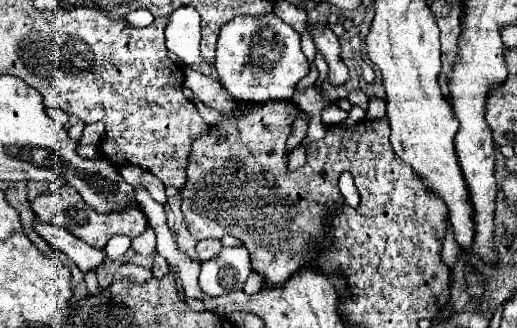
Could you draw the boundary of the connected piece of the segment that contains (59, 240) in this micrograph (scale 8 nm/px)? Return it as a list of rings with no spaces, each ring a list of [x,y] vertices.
[[[34,221],[34,231],[44,241],[48,241],[50,245],[54,245],[62,253],[66,253],[78,265],[80,271],[96,269],[104,261],[104,251],[102,249],[96,249],[96,247],[88,245],[86,241],[82,241],[82,239],[74,237],[72,233],[68,233],[66,229]]]

